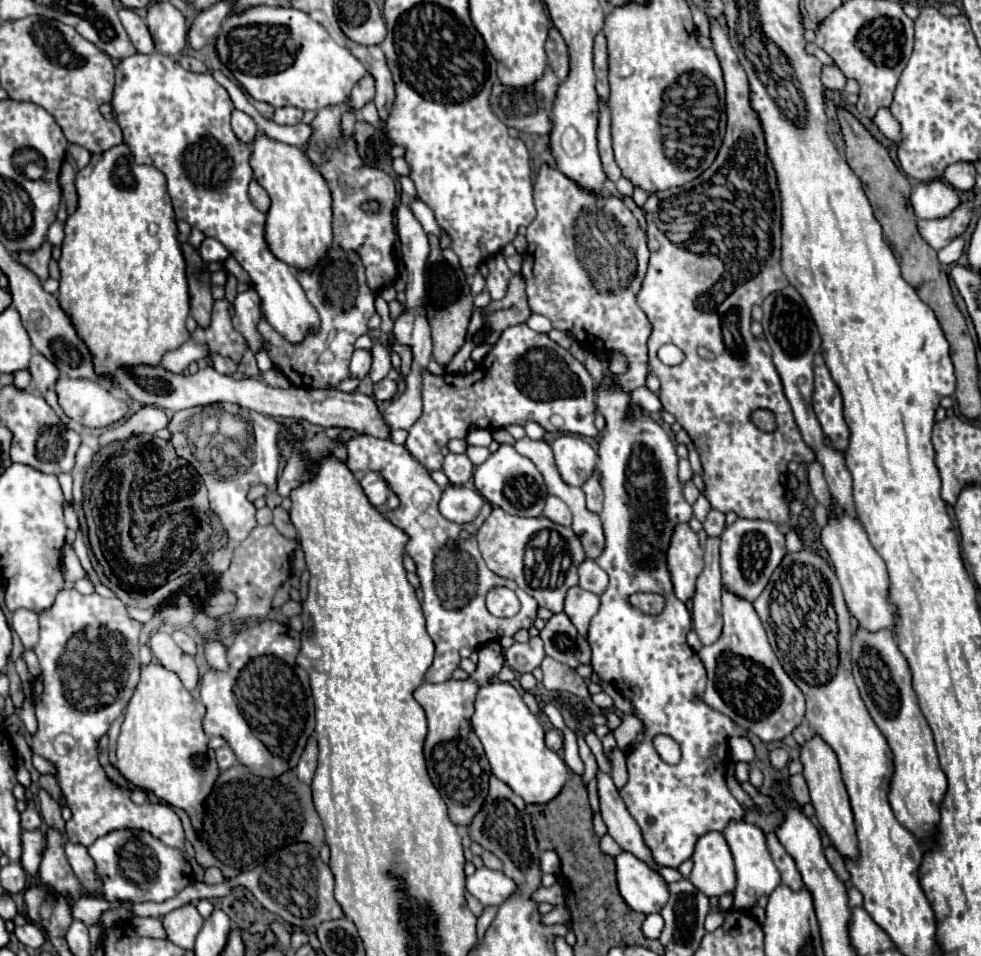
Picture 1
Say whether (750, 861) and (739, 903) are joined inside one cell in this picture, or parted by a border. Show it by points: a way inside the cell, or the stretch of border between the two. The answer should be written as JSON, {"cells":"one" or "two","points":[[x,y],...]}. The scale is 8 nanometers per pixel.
{"cells":"one","points":[[739,894]]}

